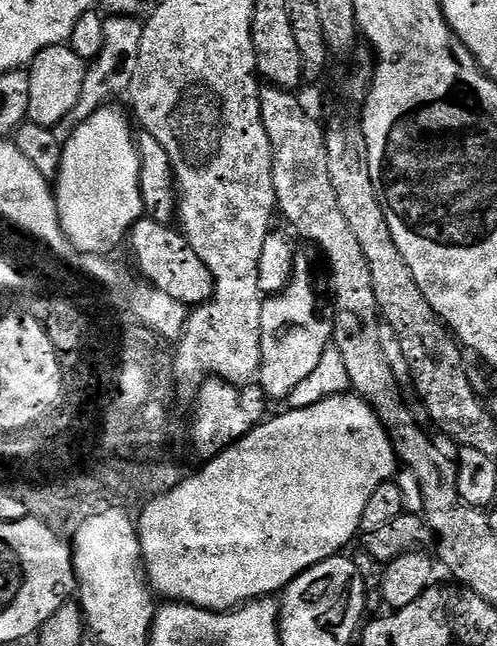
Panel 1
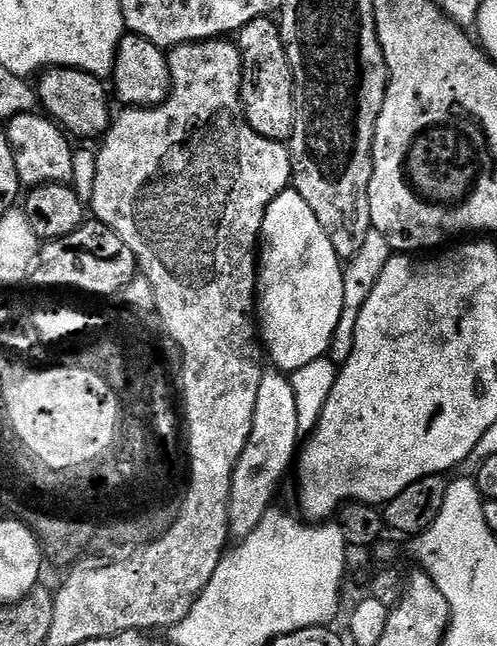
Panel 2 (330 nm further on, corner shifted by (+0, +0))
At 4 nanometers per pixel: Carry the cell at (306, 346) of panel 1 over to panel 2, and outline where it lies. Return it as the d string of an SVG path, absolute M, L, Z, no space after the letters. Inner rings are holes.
M279 370L265 371L262 382L258 386L258 398L254 401L254 422L250 426L250 438L242 450L242 458L234 466L230 498L228 499L228 531L233 537L243 538L262 522L262 518L273 507L276 491L288 472L288 467L293 467L298 456L298 445L301 443L302 433L298 426L298 402L294 402L294 386L291 379Z

